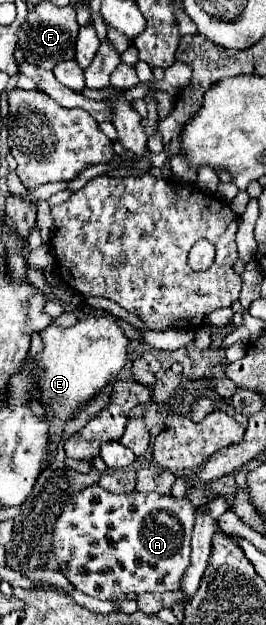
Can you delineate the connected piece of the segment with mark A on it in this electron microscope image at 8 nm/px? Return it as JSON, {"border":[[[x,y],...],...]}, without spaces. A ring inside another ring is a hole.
{"border":[[[90,486],[78,492],[54,522],[52,552],[68,582],[100,600],[128,592],[166,592],[180,588],[182,574],[190,566],[192,530],[194,506],[188,498],[174,500],[156,492],[112,494]]]}

